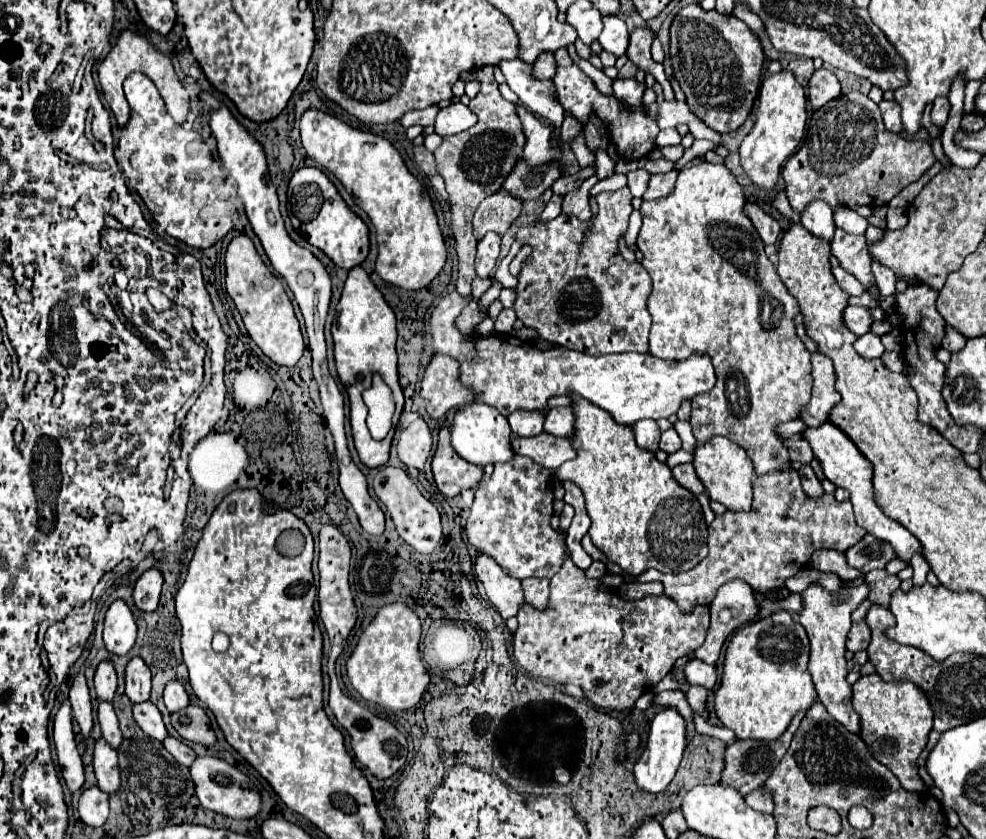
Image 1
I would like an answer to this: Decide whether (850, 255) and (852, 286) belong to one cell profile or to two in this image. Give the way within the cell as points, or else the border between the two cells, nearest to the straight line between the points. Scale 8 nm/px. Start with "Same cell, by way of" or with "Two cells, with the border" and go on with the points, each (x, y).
Two cells, with the border (840, 265), (842, 269), (845, 269), (850, 275), (854, 275), (862, 283), (865, 291)

